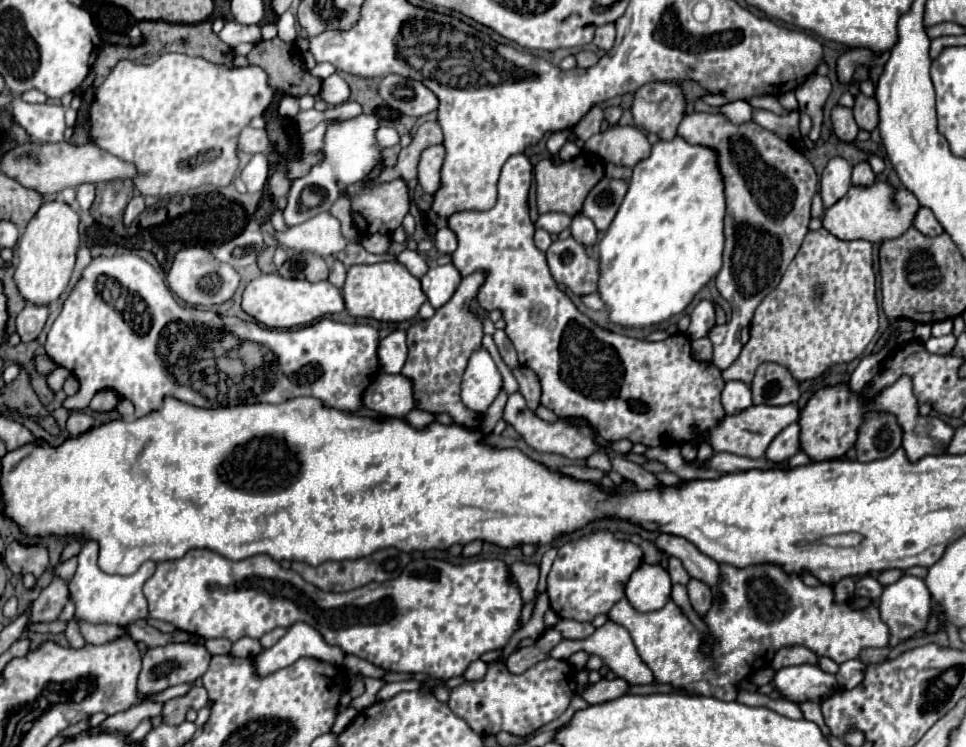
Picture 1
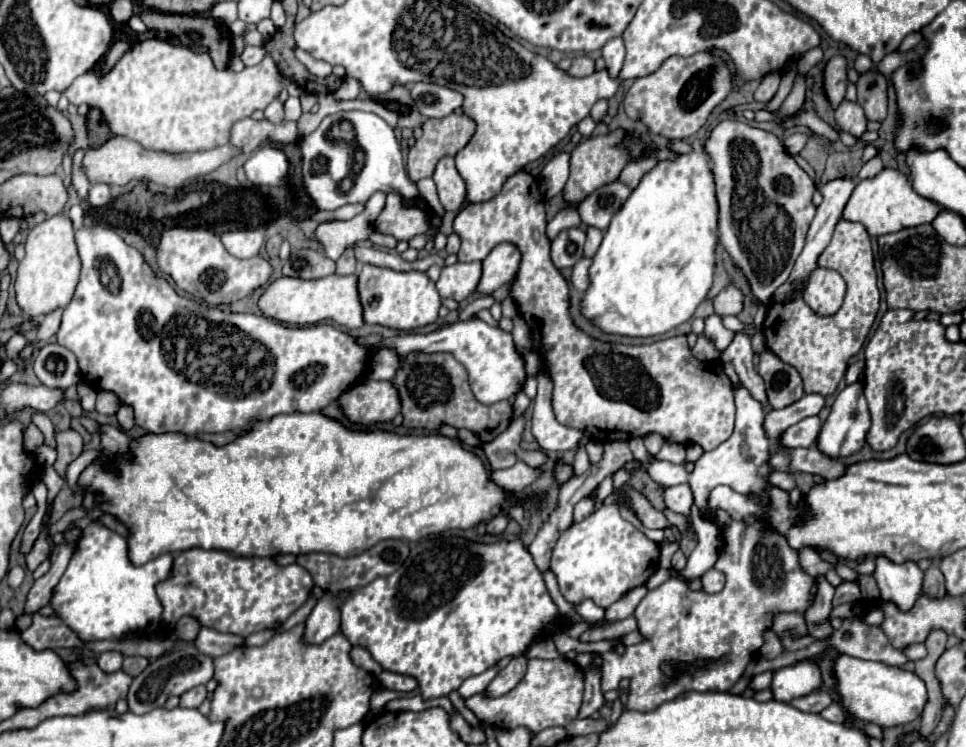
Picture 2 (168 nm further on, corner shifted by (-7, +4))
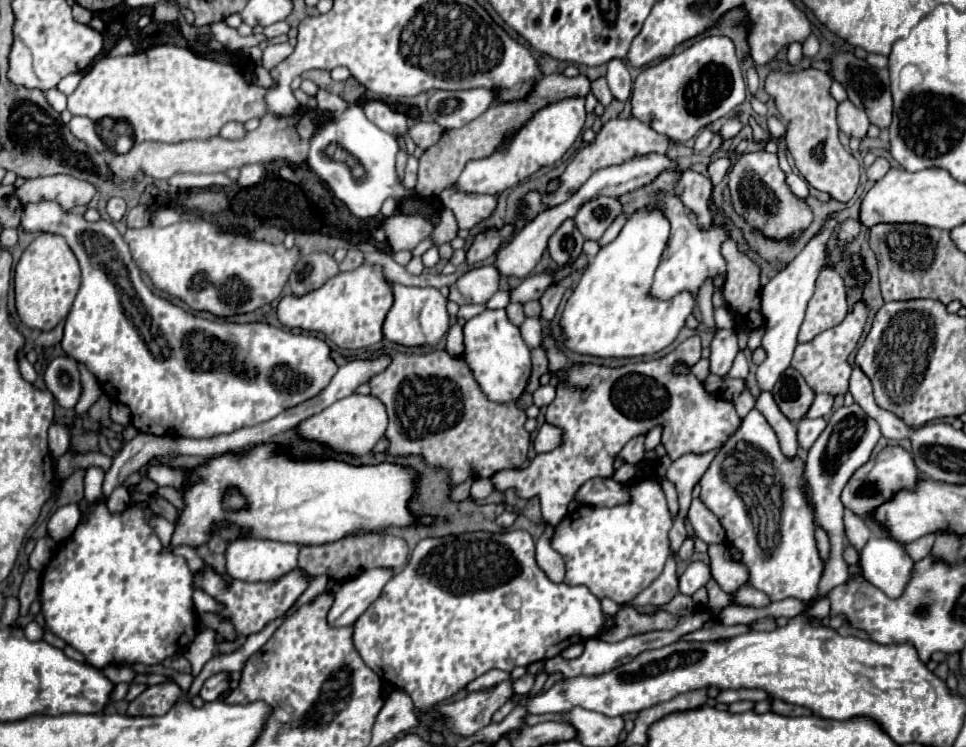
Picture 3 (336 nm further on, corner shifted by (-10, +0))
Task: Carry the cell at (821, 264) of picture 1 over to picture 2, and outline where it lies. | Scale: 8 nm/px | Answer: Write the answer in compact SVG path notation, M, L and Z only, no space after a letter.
M840 220L836 224L830 244L816 262L822 268L832 268L840 272L840 276L846 280L846 296L840 310L830 316L818 316L808 308L800 292L800 296L792 296L792 300L784 304L772 302L768 306L768 314L762 324L762 334L766 340L766 348L798 370L804 380L806 394L816 392L822 396L830 396L846 374L848 360L856 356L866 344L868 332L880 308L880 292L874 268L872 242L866 228L858 222Z

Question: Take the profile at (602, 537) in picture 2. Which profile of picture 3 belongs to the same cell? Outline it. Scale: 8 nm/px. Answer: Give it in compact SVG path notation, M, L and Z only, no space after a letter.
M659 460L647 462L649 472L627 484L627 488L633 488L631 502L611 508L579 506L557 524L551 544L565 560L565 584L581 584L597 598L611 598L617 604L627 604L659 578L671 554L669 530L673 526L673 516L657 480L657 464Z

